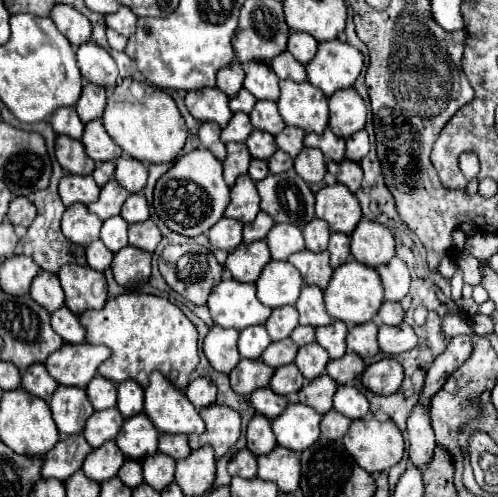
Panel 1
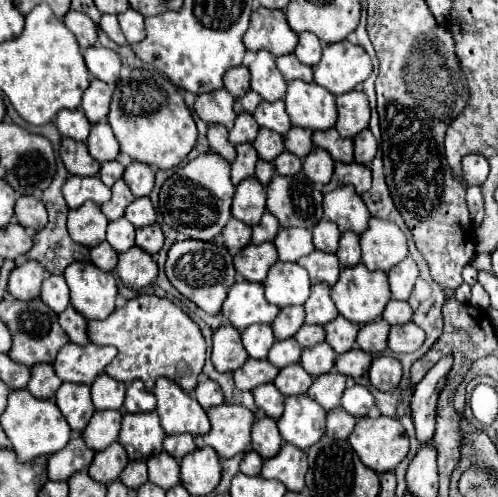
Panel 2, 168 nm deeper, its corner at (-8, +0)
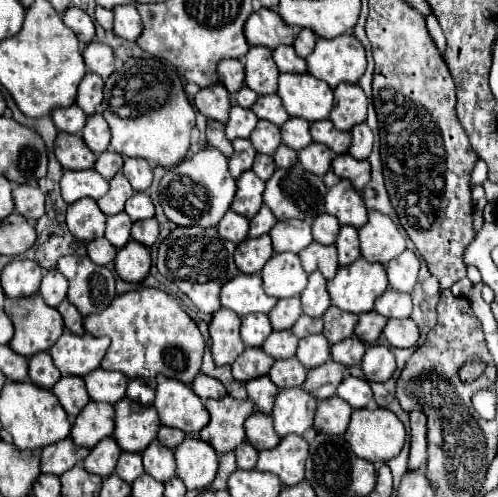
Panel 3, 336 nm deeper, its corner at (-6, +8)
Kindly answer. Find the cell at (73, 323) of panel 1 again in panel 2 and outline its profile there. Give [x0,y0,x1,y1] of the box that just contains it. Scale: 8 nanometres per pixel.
[60,306,88,344]

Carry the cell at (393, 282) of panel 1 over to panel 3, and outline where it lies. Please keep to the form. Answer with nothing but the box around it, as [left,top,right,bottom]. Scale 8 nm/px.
[386,250,420,292]

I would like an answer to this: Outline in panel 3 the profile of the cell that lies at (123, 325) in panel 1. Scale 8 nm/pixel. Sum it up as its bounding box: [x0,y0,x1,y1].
[84,288,204,386]

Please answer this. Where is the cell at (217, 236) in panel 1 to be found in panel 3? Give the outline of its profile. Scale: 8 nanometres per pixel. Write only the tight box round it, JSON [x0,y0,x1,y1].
[218,210,248,244]

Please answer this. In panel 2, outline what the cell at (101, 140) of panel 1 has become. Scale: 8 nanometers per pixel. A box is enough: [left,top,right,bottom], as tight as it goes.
[86,122,120,164]

